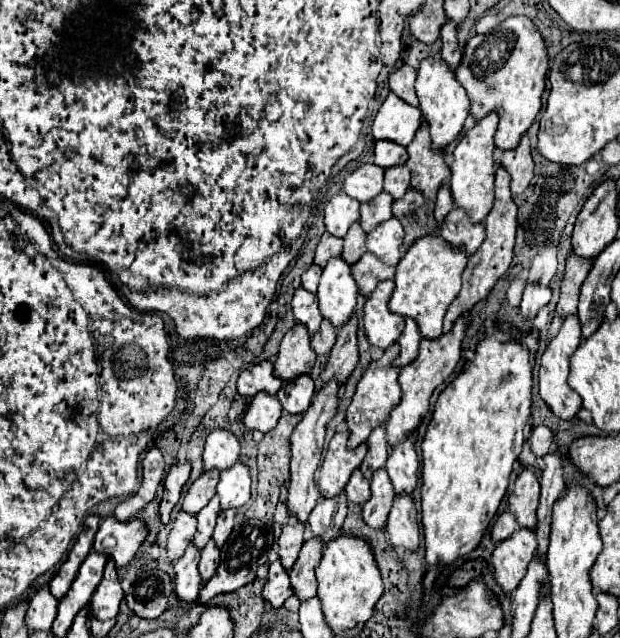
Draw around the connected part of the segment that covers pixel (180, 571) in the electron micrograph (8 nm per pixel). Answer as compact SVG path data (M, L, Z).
M189 545L185 549L185 555L175 565L175 597L179 601L181 609L189 609L189 603L193 603L201 589L201 577L197 573L197 557L201 553Z

